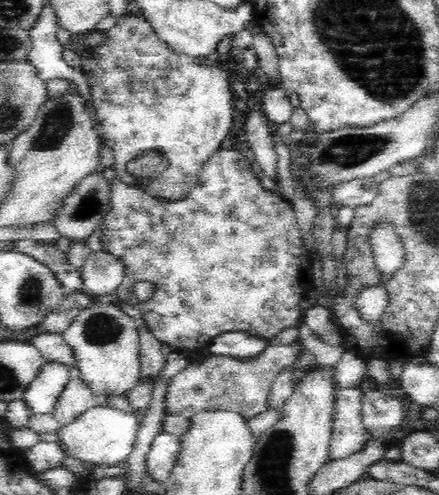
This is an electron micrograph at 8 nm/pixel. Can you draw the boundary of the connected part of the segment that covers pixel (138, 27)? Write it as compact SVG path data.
M140 9L134 14L127 13L118 18L116 24L103 33L104 39L99 44L90 50L80 49L77 55L80 58L79 70L86 77L92 93L95 116L102 125L102 140L113 152L115 178L124 184L134 184L134 177L126 171L128 162L144 150L157 149L168 158L169 167L147 190L154 196L169 201L186 198L196 186L202 166L212 158L212 154L222 151L222 142L234 128L234 102L237 98L232 92L232 72L214 58L174 51L172 45L168 45L156 33Z

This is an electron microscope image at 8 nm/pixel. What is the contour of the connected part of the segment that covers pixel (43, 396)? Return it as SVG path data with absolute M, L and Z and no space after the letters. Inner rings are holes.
M45 362L40 374L30 382L28 390L24 392L24 400L33 414L52 413L73 375L75 369L70 363Z

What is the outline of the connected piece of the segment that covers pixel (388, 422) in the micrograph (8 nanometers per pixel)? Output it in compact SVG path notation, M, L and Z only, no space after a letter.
M374 389L364 393L362 401L362 421L367 431L374 436L381 436L402 426L405 408L398 398Z

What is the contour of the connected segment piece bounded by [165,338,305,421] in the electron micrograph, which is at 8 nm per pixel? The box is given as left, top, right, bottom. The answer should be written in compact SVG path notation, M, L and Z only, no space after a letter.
M300 338L290 344L270 345L270 348L254 358L254 360L236 360L228 356L216 356L211 353L205 353L200 358L194 358L191 364L188 364L168 386L168 394L166 394L166 405L170 414L179 414L188 417L198 416L202 412L234 412L244 418L244 420L252 420L256 416L260 416L262 412L268 409L268 399L270 388L274 384L274 380L278 378L278 374L290 366L296 364L298 356L304 352L304 343Z

